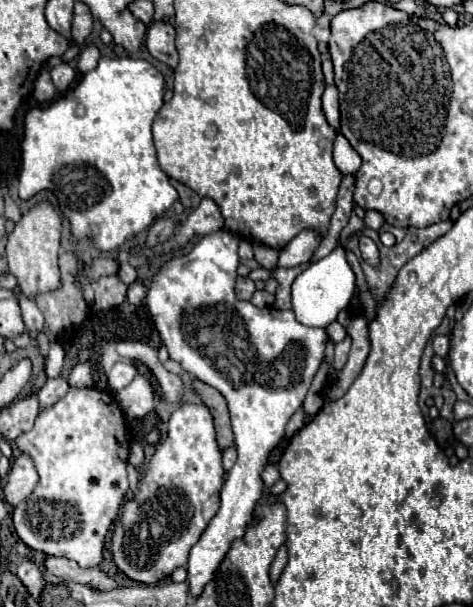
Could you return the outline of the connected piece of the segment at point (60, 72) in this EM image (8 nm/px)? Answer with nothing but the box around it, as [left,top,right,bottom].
[49,63,77,93]

